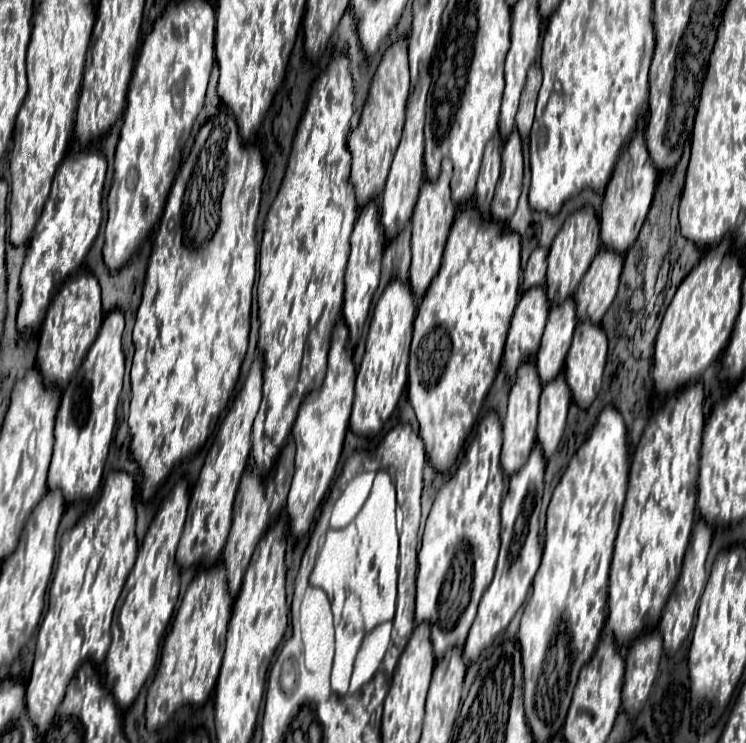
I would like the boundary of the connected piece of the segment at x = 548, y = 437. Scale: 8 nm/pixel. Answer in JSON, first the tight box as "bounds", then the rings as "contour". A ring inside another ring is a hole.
{"bounds":[537,375,571,459],"contour":[[[559,375],[557,379],[543,385],[537,441],[543,449],[545,459],[549,459],[557,451],[557,447],[563,439],[569,403],[571,403],[571,391],[569,391],[569,385],[565,383],[563,375]]]}

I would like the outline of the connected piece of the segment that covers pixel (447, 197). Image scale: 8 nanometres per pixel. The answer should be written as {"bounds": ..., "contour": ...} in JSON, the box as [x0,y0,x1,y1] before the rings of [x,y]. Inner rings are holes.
{"bounds":[409,163,455,301],"contour":[[[443,163],[443,171],[439,181],[423,181],[419,201],[415,205],[415,213],[411,219],[413,227],[413,237],[411,237],[411,249],[413,249],[413,263],[411,263],[411,277],[409,285],[413,291],[413,297],[417,301],[423,299],[427,287],[431,285],[433,277],[441,269],[441,259],[443,259],[443,249],[455,219],[455,203],[451,201],[451,189],[449,189],[449,179],[451,179],[451,163]]]}

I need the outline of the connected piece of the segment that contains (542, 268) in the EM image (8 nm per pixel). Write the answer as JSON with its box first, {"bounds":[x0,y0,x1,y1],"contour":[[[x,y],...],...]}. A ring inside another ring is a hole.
{"bounds":[521,247,547,291],"contour":[[[537,247],[531,257],[529,257],[529,263],[523,271],[523,283],[521,283],[521,289],[527,291],[531,287],[539,287],[539,285],[545,285],[545,273],[547,273],[547,249],[541,249]]]}

